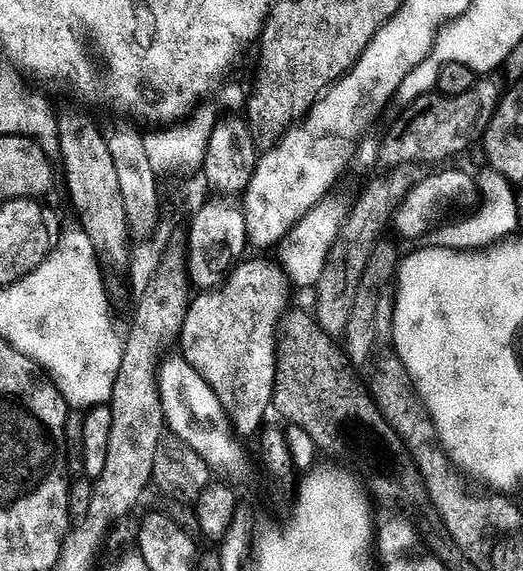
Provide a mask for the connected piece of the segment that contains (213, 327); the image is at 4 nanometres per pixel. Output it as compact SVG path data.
M249 260L246 264L241 264L237 269L228 273L229 281L225 285L222 283L216 290L210 291L210 296L201 296L192 301L189 309L189 318L187 321L187 336L193 339L193 356L191 355L191 363L193 368L204 378L206 382L213 387L213 391L216 392L219 399L221 399L221 406L225 409L226 413L230 417L233 416L237 421L235 422L238 429L243 426L252 426L254 422L262 422L263 416L261 413L257 413L253 408L269 408L273 402L273 389L277 386L277 345L279 343L279 329L281 327L281 320L285 316L286 312L291 307L291 301L289 301L289 290L291 291L291 283L282 270L276 263L268 264L265 260Z

